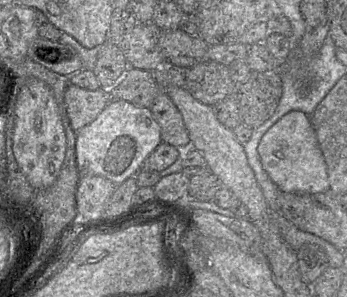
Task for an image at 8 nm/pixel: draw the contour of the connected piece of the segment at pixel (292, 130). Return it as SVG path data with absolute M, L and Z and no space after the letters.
M291 111L280 118L262 136L258 154L263 169L281 192L330 192L327 165L320 149L310 116L301 111Z

